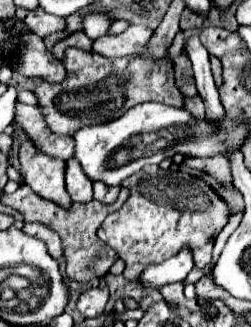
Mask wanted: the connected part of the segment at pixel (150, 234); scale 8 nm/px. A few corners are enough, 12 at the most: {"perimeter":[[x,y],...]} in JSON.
{"perimeter":[[157,165],[97,235],[139,279],[193,253],[211,263],[229,205],[199,177]]}

